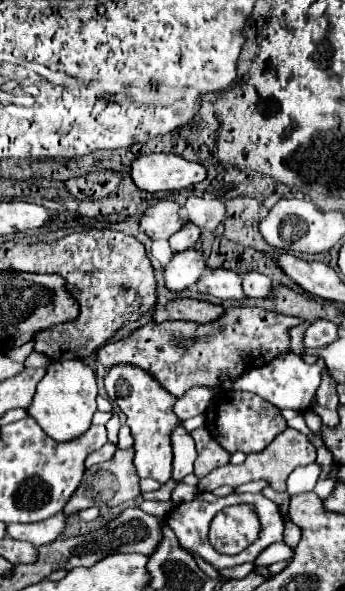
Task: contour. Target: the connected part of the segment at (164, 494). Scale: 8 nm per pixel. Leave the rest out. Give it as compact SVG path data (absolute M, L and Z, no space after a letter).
M169 480L165 486L161 486L157 492L147 492L147 494L143 494L143 498L145 500L161 500L161 502L167 502L167 500L171 500L171 490L173 490L173 486L175 486L177 482L173 482L173 480Z

